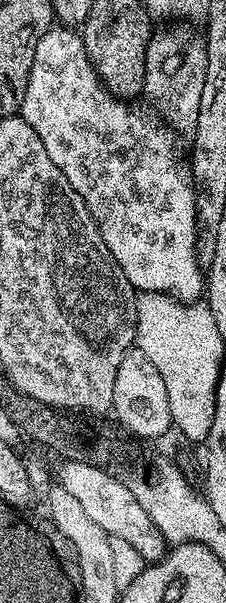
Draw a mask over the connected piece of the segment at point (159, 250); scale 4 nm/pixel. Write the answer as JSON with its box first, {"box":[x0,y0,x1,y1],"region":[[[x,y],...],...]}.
{"box":[20,26,204,305],"region":[[[55,26],[49,28],[44,34],[44,38],[40,38],[40,42],[36,42],[36,58],[32,62],[32,70],[28,74],[28,86],[24,90],[24,102],[20,109],[21,116],[26,119],[28,126],[32,126],[32,130],[36,130],[36,134],[40,134],[40,142],[44,142],[44,150],[48,150],[48,158],[52,158],[52,162],[56,162],[60,174],[64,174],[64,178],[68,178],[68,186],[72,186],[72,190],[76,190],[76,194],[80,194],[84,206],[88,206],[92,218],[98,223],[98,233],[104,238],[112,258],[120,266],[120,270],[126,281],[130,283],[130,287],[139,293],[158,292],[160,295],[170,296],[174,300],[181,301],[184,305],[192,304],[203,295],[204,268],[198,262],[197,250],[200,229],[196,214],[196,202],[194,201],[194,179],[190,173],[190,166],[184,159],[183,153],[182,156],[178,153],[177,142],[179,143],[179,141],[176,139],[175,133],[157,119],[154,119],[155,121],[149,120],[144,113],[137,112],[136,109],[130,107],[134,106],[125,100],[119,100],[103,86],[84,50],[81,35],[73,27]]]}

